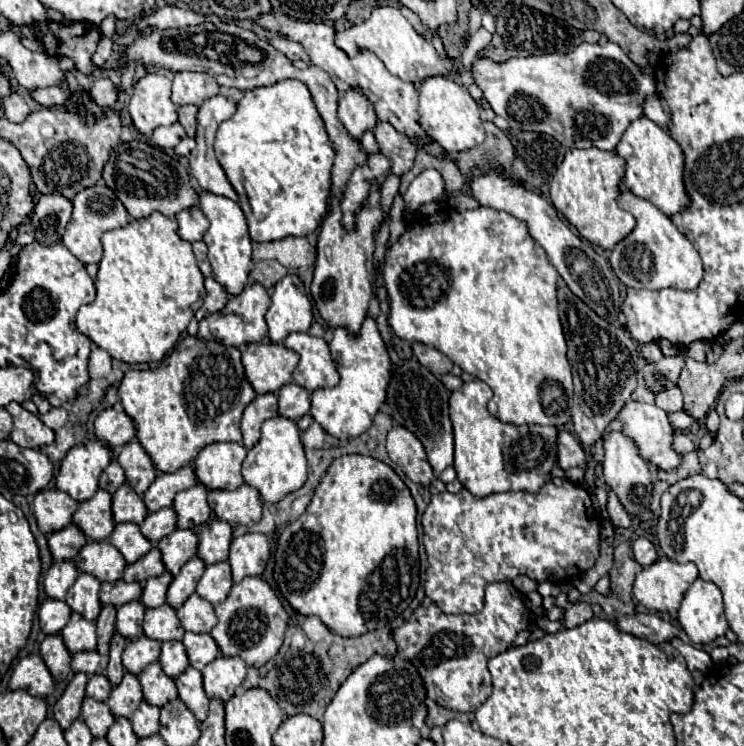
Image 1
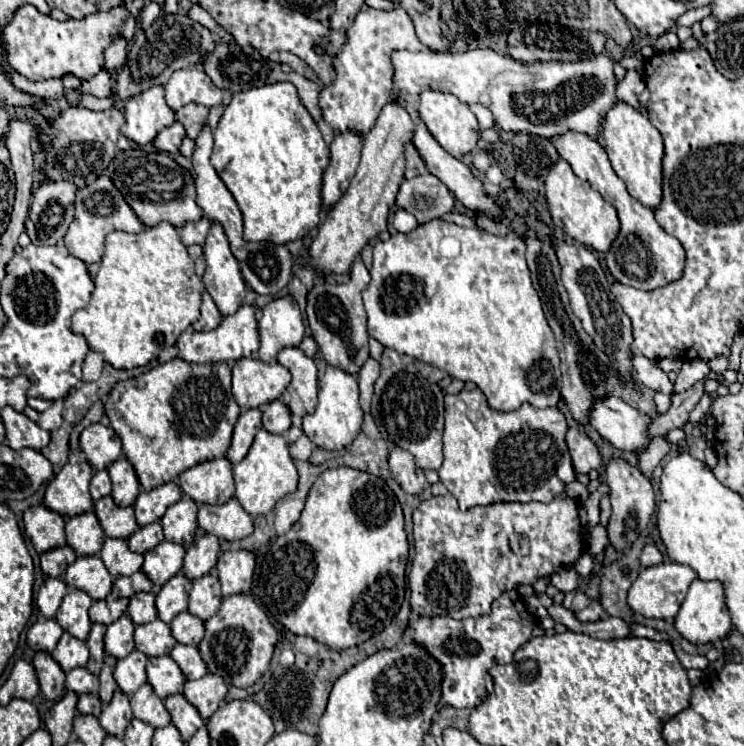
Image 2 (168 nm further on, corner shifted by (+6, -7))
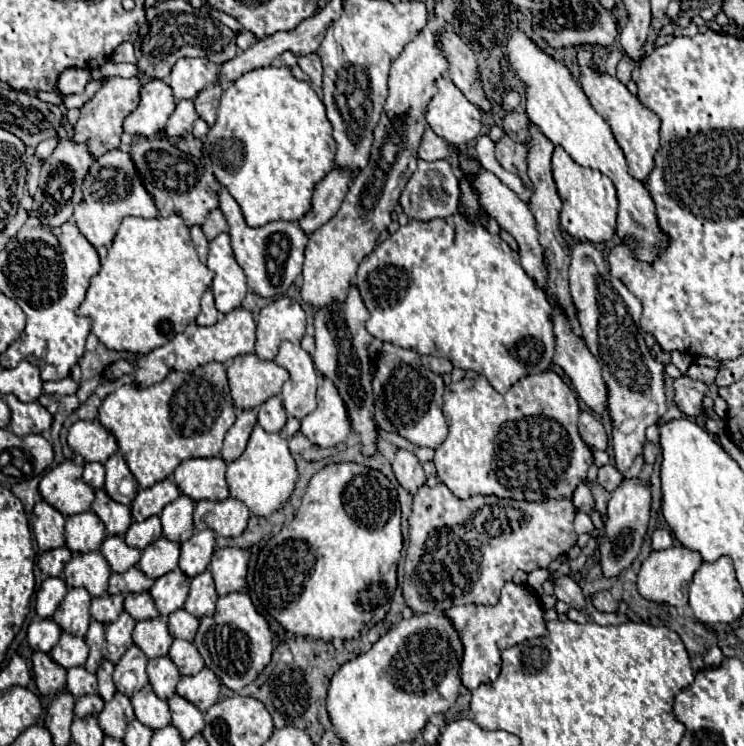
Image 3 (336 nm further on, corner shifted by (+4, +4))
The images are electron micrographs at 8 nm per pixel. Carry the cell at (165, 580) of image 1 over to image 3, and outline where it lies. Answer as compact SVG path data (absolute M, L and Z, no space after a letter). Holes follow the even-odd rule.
M139 592L139 594L127 594L125 596L125 610L135 618L135 620L147 620L147 618L157 618L159 612L155 608L153 598L149 592Z

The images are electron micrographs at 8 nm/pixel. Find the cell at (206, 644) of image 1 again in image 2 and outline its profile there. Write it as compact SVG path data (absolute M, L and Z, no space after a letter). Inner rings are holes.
M177 643L171 651L173 661L183 671L185 679L201 679L207 673L207 665L203 663L199 649L195 645L181 645Z

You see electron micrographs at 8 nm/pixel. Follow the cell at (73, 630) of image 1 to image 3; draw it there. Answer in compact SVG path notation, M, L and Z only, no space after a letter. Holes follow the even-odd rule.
M61 632L59 644L49 652L49 656L61 664L63 668L73 668L73 666L83 666L89 654L89 646L83 638L77 638L69 632Z

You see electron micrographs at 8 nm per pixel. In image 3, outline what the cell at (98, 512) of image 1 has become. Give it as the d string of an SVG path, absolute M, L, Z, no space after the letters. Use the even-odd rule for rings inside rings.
M81 512L67 518L65 540L71 552L95 552L101 548L105 538L105 528L95 512Z

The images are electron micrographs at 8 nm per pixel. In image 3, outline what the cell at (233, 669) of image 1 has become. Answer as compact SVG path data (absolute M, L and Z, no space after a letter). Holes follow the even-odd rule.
M203 668L199 674L183 676L177 684L177 694L195 704L201 712L207 712L219 698L219 686L217 676L209 668Z

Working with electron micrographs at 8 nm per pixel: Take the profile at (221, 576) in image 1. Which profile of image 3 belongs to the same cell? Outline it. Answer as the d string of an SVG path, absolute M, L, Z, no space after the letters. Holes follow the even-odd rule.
M209 570L197 574L195 578L191 578L191 590L185 602L185 610L191 612L197 618L203 616L211 616L215 612L215 602L217 602L217 590L215 590L215 582Z

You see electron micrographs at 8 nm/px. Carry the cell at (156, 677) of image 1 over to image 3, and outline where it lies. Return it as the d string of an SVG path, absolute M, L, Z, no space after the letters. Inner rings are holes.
M145 684L139 692L135 692L131 696L133 708L135 708L135 716L139 722L147 724L153 730L165 728L171 722L171 712L169 712L169 704L167 700L159 698L151 684Z

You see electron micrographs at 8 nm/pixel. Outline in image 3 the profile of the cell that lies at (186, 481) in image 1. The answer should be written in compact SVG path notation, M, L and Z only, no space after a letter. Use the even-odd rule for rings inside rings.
M165 478L157 484L153 484L151 488L139 490L133 504L131 504L131 514L137 522L143 522L149 516L161 514L161 510L173 502L179 496L179 488L171 478Z

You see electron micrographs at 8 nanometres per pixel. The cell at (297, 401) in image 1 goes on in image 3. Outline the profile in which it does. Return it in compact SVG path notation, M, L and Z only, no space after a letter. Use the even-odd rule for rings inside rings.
M273 396L267 402L263 402L259 406L257 418L259 418L259 426L263 426L267 432L279 432L287 422L287 414L285 414L281 398Z

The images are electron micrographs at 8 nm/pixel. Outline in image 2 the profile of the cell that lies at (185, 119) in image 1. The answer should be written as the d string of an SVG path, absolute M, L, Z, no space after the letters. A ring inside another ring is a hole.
M189 103L177 111L177 119L185 125L187 137L191 139L197 139L197 135L201 133L201 127L205 127L207 123L207 117L209 117L209 109L197 103Z

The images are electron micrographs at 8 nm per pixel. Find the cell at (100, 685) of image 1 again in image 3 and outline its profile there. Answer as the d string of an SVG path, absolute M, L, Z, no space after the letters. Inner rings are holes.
M89 694L89 696L81 696L75 702L75 716L99 716L99 712L103 710L103 698L99 694Z

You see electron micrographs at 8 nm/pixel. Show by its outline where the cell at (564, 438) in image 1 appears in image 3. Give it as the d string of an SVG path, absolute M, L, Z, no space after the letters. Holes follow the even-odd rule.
M581 412L579 416L579 434L591 452L607 450L607 434L605 434L603 424L587 412Z

